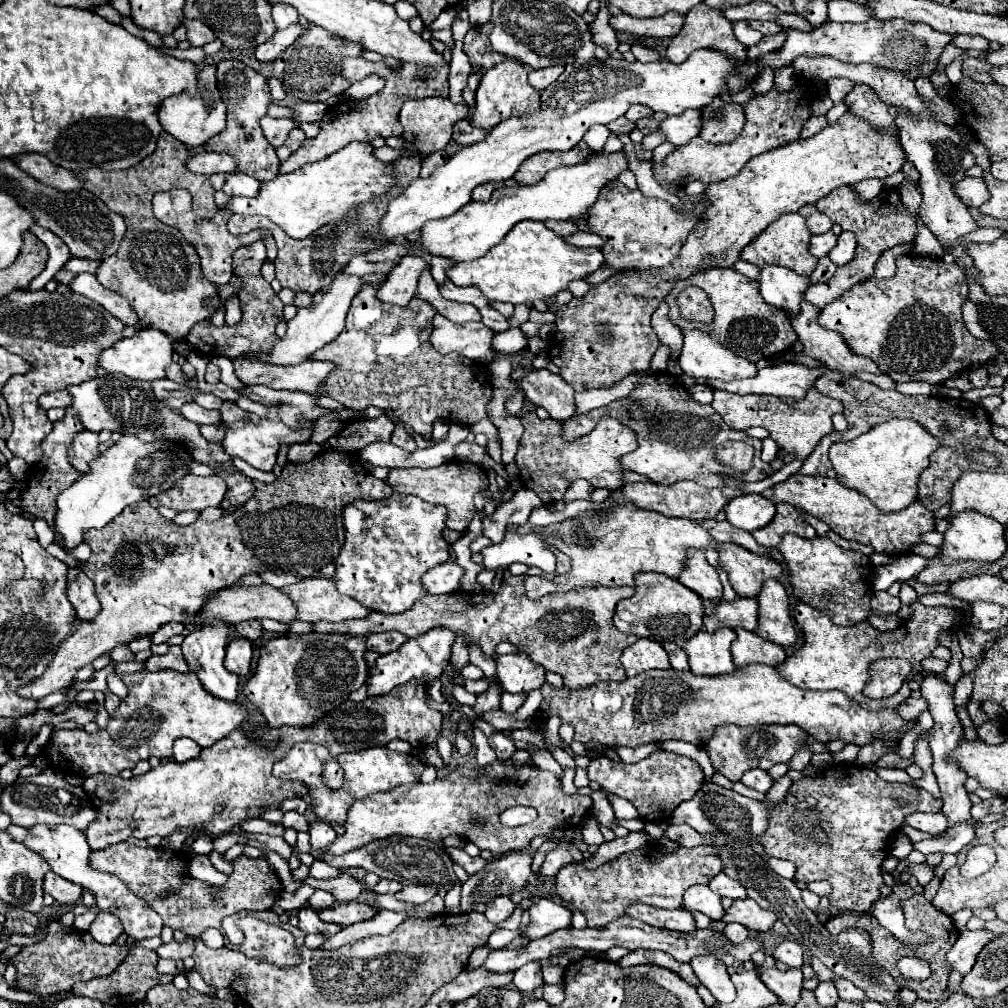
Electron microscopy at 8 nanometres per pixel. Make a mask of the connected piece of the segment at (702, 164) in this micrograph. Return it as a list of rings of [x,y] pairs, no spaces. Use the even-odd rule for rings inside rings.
[[[796,83],[796,87],[788,93],[776,93],[770,89],[766,95],[756,95],[750,103],[744,105],[746,123],[738,139],[734,139],[730,145],[712,145],[704,139],[696,137],[688,145],[678,147],[672,155],[668,155],[660,163],[652,163],[654,179],[662,185],[678,185],[684,187],[690,181],[702,181],[702,183],[718,183],[728,177],[734,177],[740,173],[740,169],[746,165],[748,159],[778,149],[782,145],[788,145],[800,137],[800,129],[804,121],[808,121],[810,105],[816,101],[816,85],[814,83]]]

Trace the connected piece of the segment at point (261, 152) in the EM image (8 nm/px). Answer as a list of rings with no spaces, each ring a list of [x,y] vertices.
[[[230,59],[230,61],[220,61],[216,65],[216,81],[218,81],[220,95],[224,97],[226,103],[226,129],[216,137],[210,137],[204,143],[204,151],[228,153],[230,157],[234,157],[238,165],[236,173],[252,175],[258,181],[270,181],[272,177],[278,175],[280,159],[260,129],[260,119],[268,113],[268,105],[272,105],[268,79],[256,73],[254,69],[246,67],[238,59]]]

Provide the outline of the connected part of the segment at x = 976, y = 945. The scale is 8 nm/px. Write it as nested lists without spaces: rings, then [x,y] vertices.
[[[966,929],[960,933],[958,941],[954,943],[954,947],[946,955],[946,959],[954,971],[960,971],[962,975],[966,975],[974,967],[976,957],[984,949],[984,945],[988,945],[994,939],[996,939],[996,935],[992,931],[986,931],[986,929],[968,931]]]

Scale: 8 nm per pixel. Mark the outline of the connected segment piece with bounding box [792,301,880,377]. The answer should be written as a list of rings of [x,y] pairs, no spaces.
[[[802,301],[800,307],[802,307],[802,309],[800,309],[800,315],[798,315],[798,317],[792,317],[792,327],[794,327],[800,343],[804,345],[804,349],[802,349],[804,355],[816,359],[818,363],[822,363],[822,365],[828,367],[828,369],[840,371],[840,373],[850,375],[850,377],[854,377],[854,373],[858,373],[858,371],[868,371],[868,373],[876,373],[876,375],[880,373],[880,369],[876,367],[876,363],[874,363],[872,359],[854,355],[838,333],[834,333],[834,331],[824,329],[824,327],[818,325],[818,309],[816,309],[814,305],[810,305],[808,301]]]

